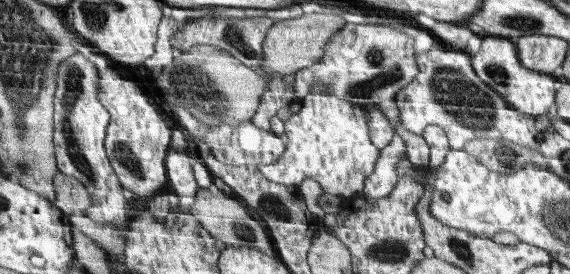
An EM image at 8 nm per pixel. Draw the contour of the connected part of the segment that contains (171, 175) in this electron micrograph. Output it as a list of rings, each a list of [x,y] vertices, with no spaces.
[[[173,150],[167,156],[168,183],[170,191],[177,196],[195,198],[200,189],[192,162],[192,158],[184,151]]]

